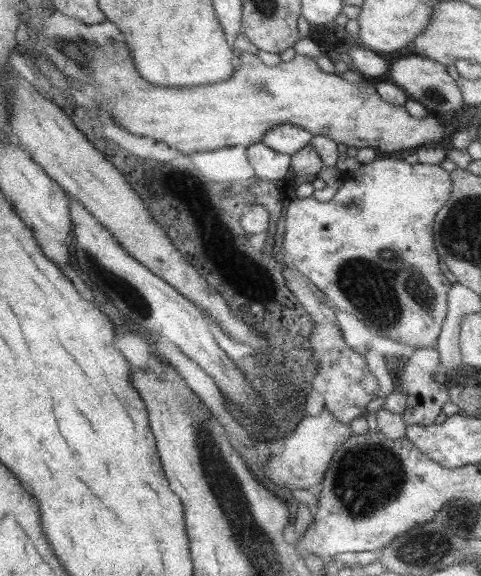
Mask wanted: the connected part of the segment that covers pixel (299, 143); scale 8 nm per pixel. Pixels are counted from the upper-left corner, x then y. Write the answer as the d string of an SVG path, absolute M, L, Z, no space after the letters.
M280 124L270 128L262 137L262 141L268 148L278 154L291 156L304 148L312 138L310 132L290 124Z

